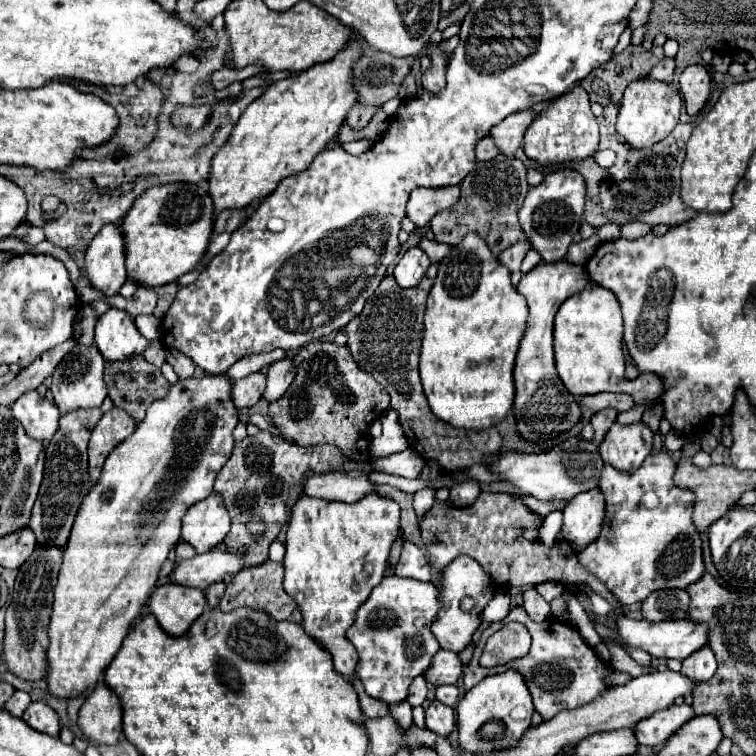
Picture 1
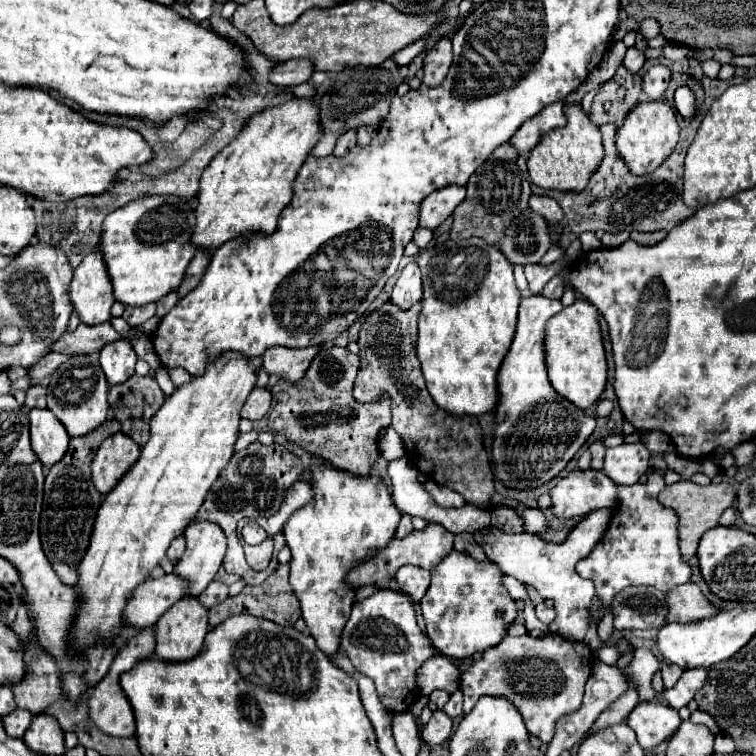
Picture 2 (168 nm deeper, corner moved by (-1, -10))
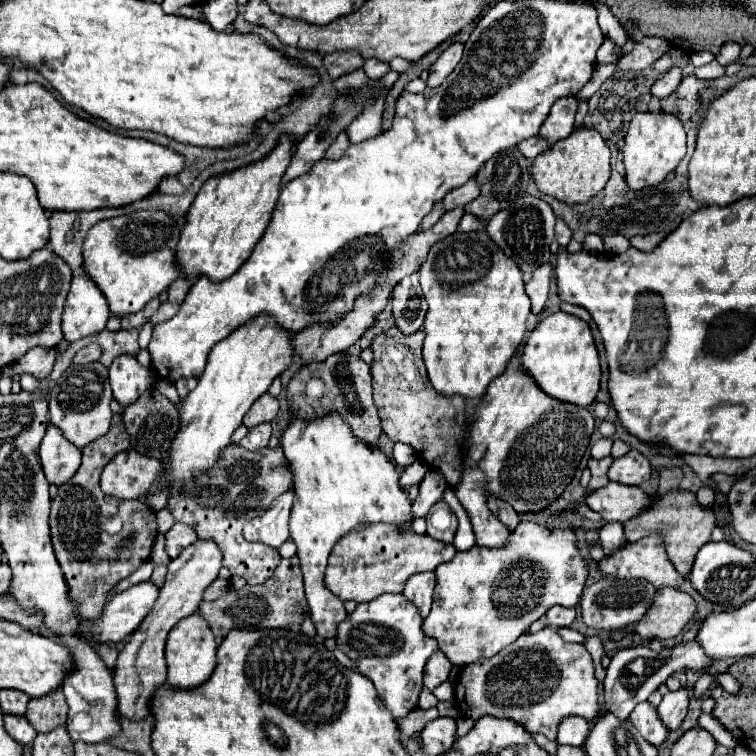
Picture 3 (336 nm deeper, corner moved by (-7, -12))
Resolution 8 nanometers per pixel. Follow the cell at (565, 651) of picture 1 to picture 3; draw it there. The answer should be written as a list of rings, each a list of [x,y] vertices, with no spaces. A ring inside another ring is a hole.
[[[543,628],[535,634],[523,634],[519,636],[511,646],[503,648],[493,658],[481,658],[473,664],[467,664],[461,674],[459,682],[455,684],[455,698],[461,706],[463,714],[471,720],[477,720],[485,714],[497,716],[497,718],[511,718],[519,724],[523,724],[531,734],[543,734],[549,740],[557,738],[557,724],[565,716],[583,716],[587,720],[597,718],[599,702],[597,702],[597,678],[595,668],[589,652],[583,644],[575,642],[563,642],[555,628]]]

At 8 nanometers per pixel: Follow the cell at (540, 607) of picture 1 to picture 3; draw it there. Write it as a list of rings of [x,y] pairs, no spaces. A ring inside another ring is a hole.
[[[551,606],[547,610],[547,624],[551,628],[567,628],[575,620],[575,608],[565,608],[565,606]]]

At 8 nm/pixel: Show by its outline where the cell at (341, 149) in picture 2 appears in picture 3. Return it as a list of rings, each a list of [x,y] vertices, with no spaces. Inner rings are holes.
[[[341,132],[339,136],[337,136],[337,140],[335,140],[335,144],[327,150],[327,156],[325,158],[331,158],[331,160],[337,160],[339,156],[343,156],[345,152],[347,152],[347,148],[351,146],[351,142],[349,142],[349,138],[347,138],[347,134],[345,132]]]

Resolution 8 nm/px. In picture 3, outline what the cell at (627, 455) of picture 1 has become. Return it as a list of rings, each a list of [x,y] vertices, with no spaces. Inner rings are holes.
[[[631,450],[625,456],[613,460],[613,464],[609,468],[609,480],[619,482],[619,484],[639,486],[649,480],[651,470],[653,468],[651,468],[649,460],[639,450]]]

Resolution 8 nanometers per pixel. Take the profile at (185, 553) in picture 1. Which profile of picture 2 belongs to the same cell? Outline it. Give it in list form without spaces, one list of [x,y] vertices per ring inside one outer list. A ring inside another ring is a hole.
[[[179,536],[177,540],[173,540],[173,542],[169,544],[167,558],[169,558],[171,562],[177,562],[177,560],[183,556],[183,552],[185,552],[185,538],[183,538],[183,536]]]

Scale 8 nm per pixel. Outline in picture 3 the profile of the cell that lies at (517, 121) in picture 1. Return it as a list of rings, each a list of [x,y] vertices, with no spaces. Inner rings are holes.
[[[563,98],[557,100],[547,116],[547,120],[539,128],[539,138],[547,140],[549,144],[555,144],[557,140],[565,138],[573,130],[575,122],[575,112],[577,112],[577,100],[575,98]]]

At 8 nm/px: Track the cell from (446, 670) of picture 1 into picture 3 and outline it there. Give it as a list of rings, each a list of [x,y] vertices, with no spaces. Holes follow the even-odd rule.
[[[435,652],[427,666],[425,666],[425,676],[423,676],[423,684],[429,690],[435,690],[439,684],[443,684],[449,678],[451,672],[451,662],[447,660],[447,656],[443,656],[443,652]]]

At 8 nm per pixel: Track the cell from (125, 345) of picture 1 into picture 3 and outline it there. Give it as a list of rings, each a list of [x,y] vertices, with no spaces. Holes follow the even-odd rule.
[[[121,354],[109,366],[109,382],[113,388],[113,398],[121,404],[133,404],[149,386],[149,370],[137,362],[133,354]]]

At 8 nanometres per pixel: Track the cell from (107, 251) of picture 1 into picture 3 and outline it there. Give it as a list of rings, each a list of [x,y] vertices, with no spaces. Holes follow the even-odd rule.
[[[81,270],[73,276],[67,304],[63,310],[63,334],[69,342],[105,330],[111,310],[103,292]]]

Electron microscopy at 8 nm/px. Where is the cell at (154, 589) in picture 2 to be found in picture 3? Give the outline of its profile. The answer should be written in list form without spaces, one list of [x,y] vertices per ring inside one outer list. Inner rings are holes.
[[[151,580],[141,582],[131,590],[113,596],[111,604],[105,606],[101,620],[95,624],[83,620],[83,628],[79,630],[87,640],[121,642],[137,630],[137,626],[151,612],[157,598],[159,598],[159,588]]]

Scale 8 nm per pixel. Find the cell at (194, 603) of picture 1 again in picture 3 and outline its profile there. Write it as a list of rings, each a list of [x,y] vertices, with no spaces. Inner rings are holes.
[[[199,612],[183,618],[169,632],[167,646],[165,646],[167,684],[173,688],[193,688],[193,686],[203,684],[215,668],[215,650],[217,650],[217,642],[215,642],[215,636],[213,636],[207,620]]]

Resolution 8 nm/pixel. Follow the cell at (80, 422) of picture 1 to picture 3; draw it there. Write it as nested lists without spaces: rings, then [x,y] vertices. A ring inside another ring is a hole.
[[[119,418],[119,424],[113,422],[113,426],[109,428],[109,432],[105,436],[101,436],[99,440],[87,444],[87,448],[83,448],[83,462],[79,466],[79,470],[75,472],[75,476],[61,484],[59,486],[59,492],[57,496],[53,498],[51,502],[51,518],[49,518],[49,526],[51,526],[51,540],[53,540],[53,550],[55,550],[55,556],[57,556],[57,562],[61,564],[63,568],[63,574],[67,578],[67,584],[71,588],[71,594],[75,594],[75,602],[79,604],[79,612],[83,618],[87,618],[89,622],[95,622],[101,612],[103,612],[103,600],[107,596],[107,592],[123,578],[127,578],[129,574],[133,574],[141,562],[145,562],[151,554],[151,546],[155,542],[155,536],[157,536],[157,522],[155,522],[155,514],[153,512],[147,512],[145,504],[143,502],[125,502],[125,500],[117,500],[117,498],[111,498],[107,494],[101,492],[99,488],[99,476],[105,468],[105,464],[121,450],[127,450],[129,448],[129,434]],[[119,516],[123,520],[123,530],[117,532],[117,534],[111,534],[107,532],[107,522],[111,518]],[[127,534],[133,534],[133,544],[127,548],[127,550],[115,550],[119,546],[119,542],[127,536]]]

